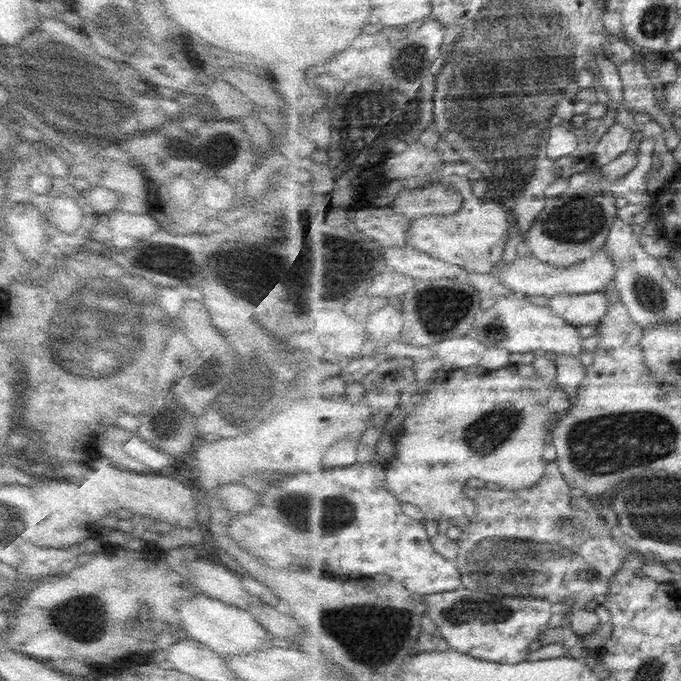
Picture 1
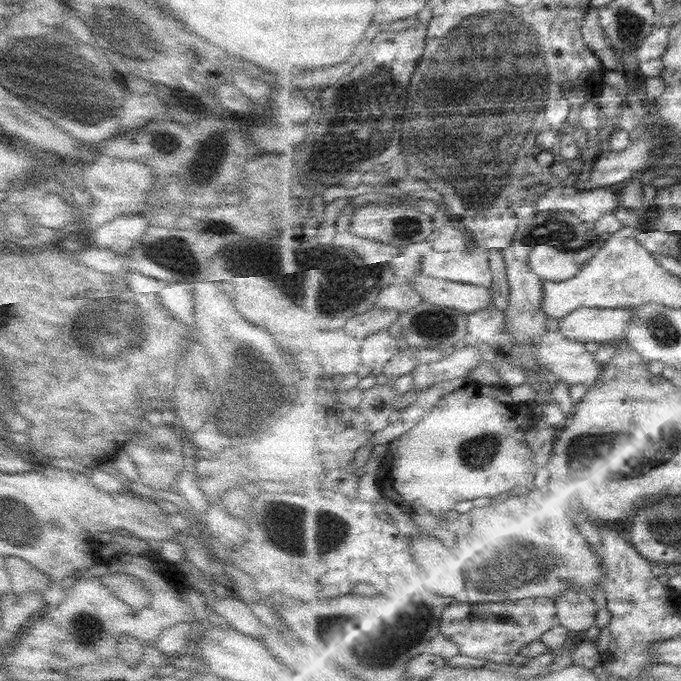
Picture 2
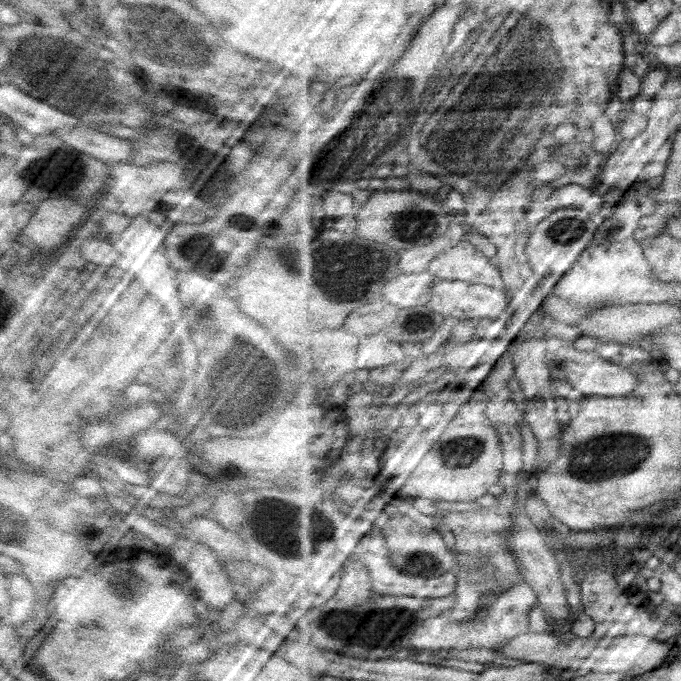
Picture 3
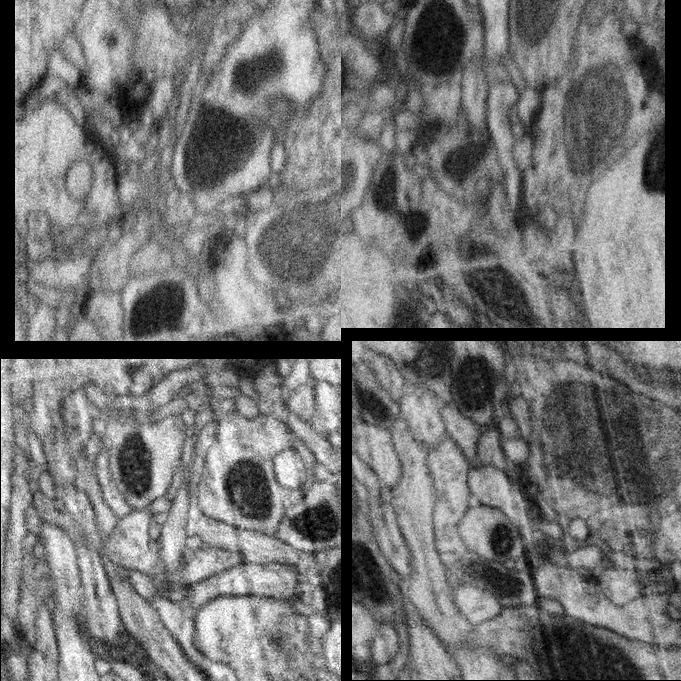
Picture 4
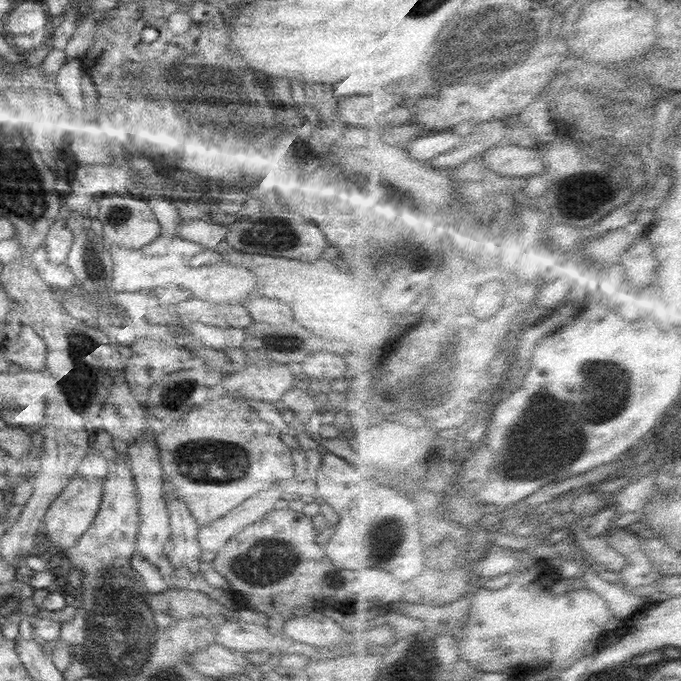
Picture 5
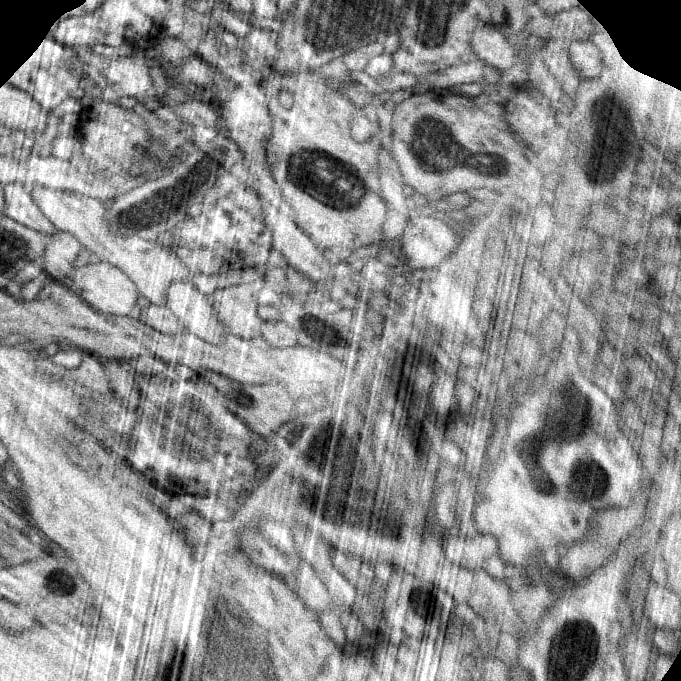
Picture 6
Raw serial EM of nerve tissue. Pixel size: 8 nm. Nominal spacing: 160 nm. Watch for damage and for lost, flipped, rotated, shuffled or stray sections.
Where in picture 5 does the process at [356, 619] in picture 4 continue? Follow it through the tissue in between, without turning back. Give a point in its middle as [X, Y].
[34, 390]

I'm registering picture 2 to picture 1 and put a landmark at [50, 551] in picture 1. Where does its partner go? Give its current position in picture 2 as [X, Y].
[45, 567]

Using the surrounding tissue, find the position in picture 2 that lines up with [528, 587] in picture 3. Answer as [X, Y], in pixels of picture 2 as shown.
[546, 581]

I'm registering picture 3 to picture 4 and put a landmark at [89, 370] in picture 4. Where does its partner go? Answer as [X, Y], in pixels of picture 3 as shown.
[308, 591]

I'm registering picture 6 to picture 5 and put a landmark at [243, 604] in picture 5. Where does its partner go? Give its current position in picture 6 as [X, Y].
[443, 90]

